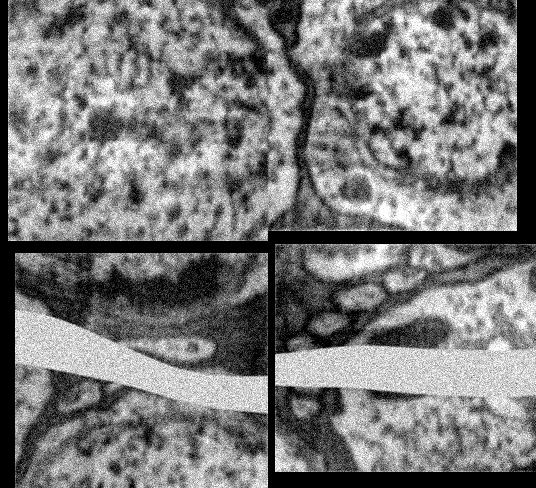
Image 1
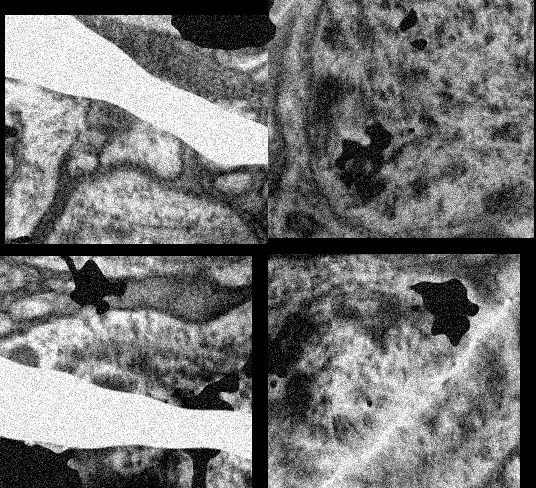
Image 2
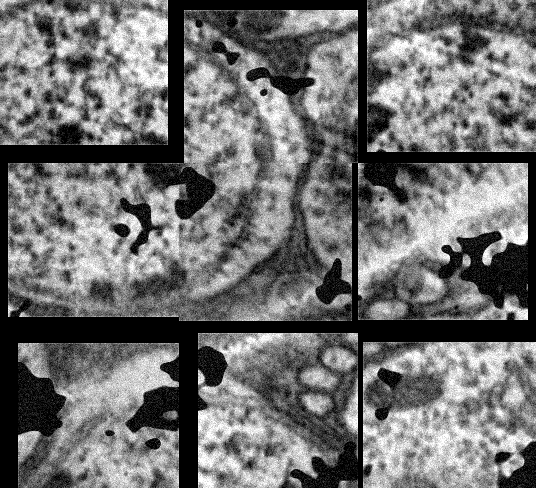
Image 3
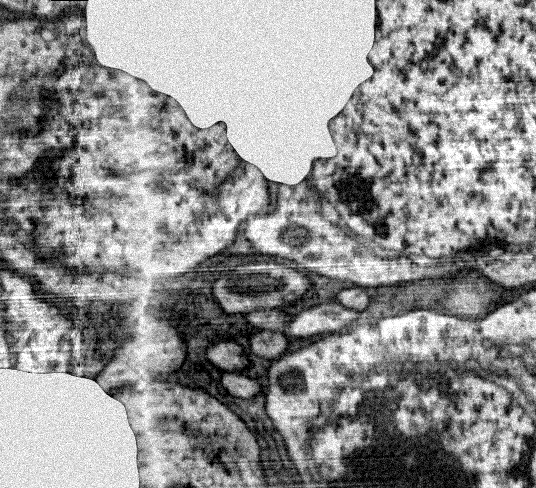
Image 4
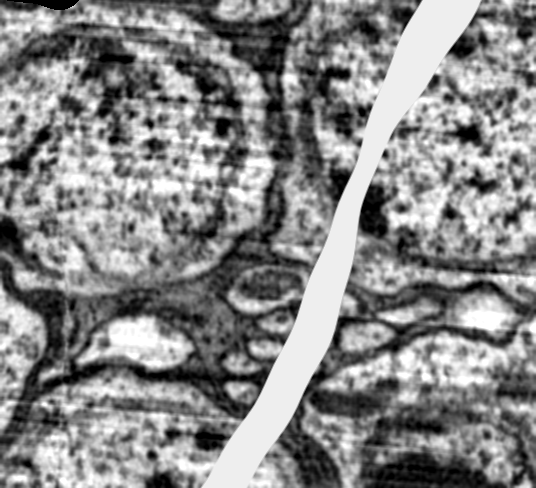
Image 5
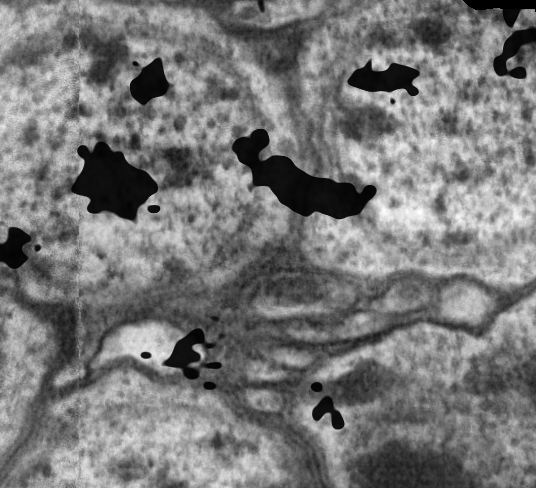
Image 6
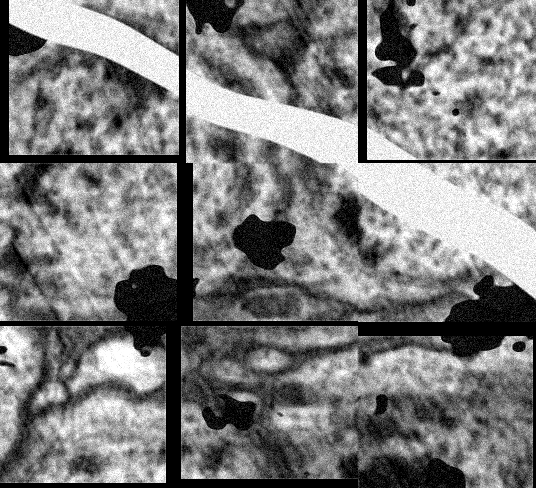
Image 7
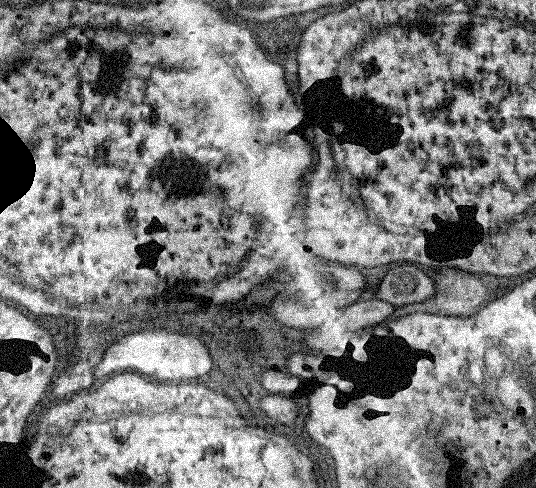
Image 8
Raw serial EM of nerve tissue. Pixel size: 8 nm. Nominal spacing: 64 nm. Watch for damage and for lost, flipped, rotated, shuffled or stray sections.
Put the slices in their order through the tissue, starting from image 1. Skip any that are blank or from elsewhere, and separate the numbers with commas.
1, 3, 8, 6, 5, 7, 4, 2

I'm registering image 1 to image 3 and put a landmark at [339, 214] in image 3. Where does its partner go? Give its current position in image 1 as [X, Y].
[339, 164]

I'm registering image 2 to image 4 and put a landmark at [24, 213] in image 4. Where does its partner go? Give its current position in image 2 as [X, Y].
[275, 440]

